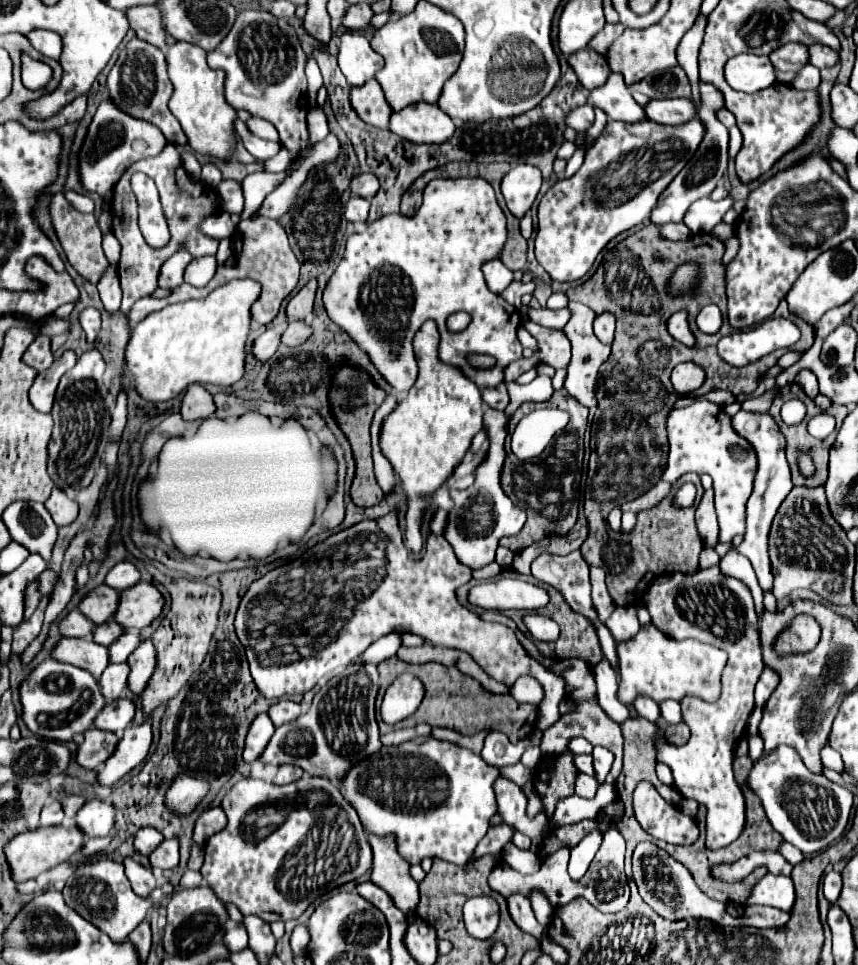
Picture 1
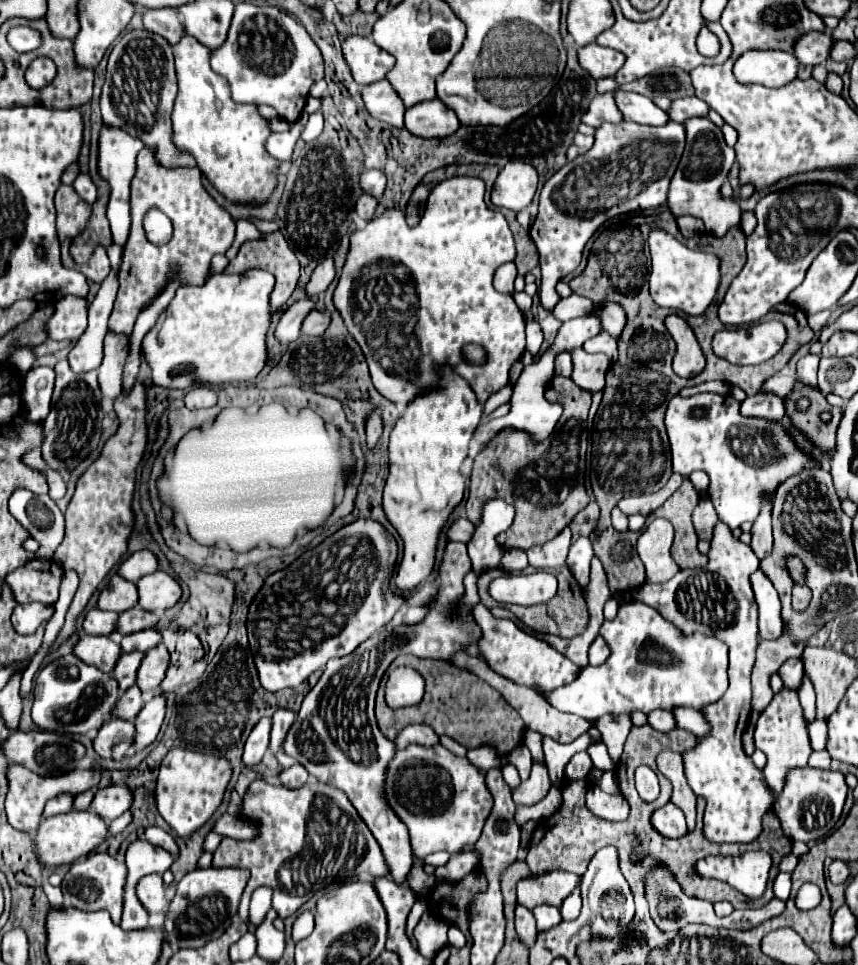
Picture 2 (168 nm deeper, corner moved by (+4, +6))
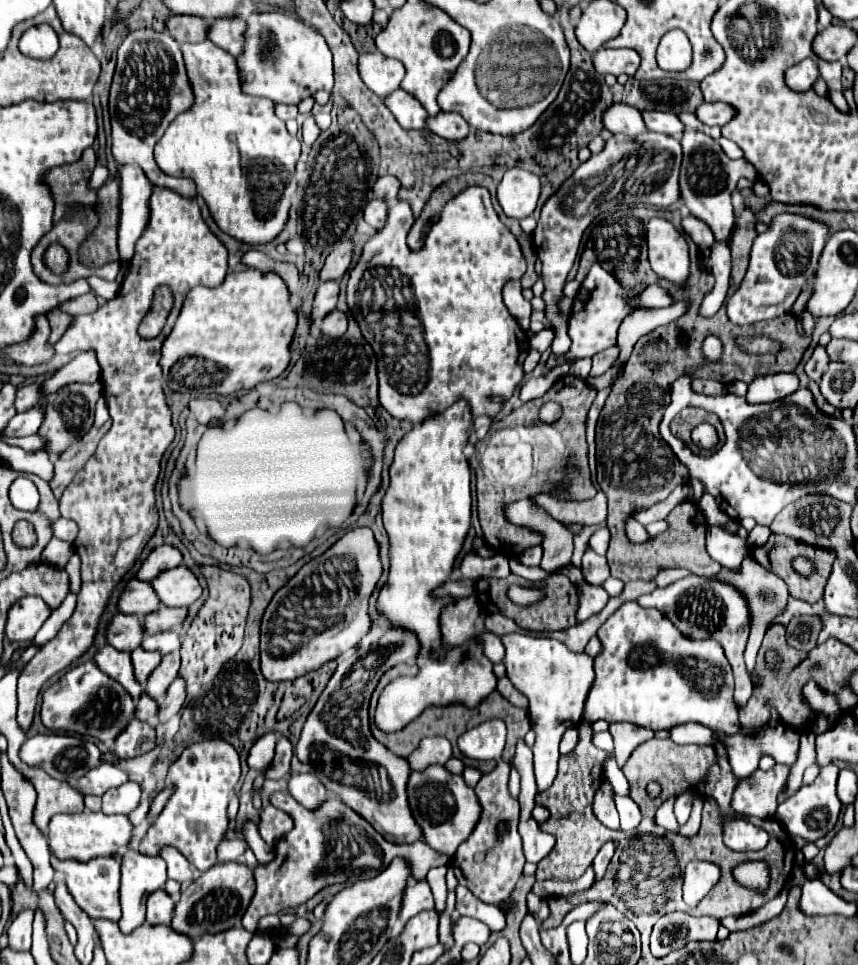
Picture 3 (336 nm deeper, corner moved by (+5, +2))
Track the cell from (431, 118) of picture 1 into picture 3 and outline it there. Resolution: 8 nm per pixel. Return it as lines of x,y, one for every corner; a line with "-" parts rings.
438,113
438,117
428,117
426,131
440,135
450,141
460,141
468,135
468,123
462,121
458,113

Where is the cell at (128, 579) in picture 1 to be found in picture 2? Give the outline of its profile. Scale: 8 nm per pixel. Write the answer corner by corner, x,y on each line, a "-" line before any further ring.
143,549
143,551
137,551
133,553
129,559
125,559
119,567
119,575
127,581
133,581
137,583
143,575
149,575
149,573
155,573
159,569
159,561
155,557
155,553

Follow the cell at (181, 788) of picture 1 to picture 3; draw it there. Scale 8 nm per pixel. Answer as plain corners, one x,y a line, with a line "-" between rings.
210,739
202,743
194,743
182,751
182,755
170,765
168,775
166,775
166,787
172,787
174,793
166,801
162,813
158,815
154,827
148,829
146,837
140,843
140,853
144,855
158,855
162,845
172,845
176,847
198,871
206,871
212,865
216,865
216,847
222,841
224,831
228,829
228,795
234,791
234,785
238,783
240,777
240,761
238,753
232,745
228,745
222,739

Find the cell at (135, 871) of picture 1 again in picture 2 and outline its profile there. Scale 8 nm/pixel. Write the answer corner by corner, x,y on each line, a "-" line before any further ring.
143,877
143,881
139,881
137,895
139,895
139,901
143,903
143,907
149,913
159,913
159,911
163,911
167,907
161,877

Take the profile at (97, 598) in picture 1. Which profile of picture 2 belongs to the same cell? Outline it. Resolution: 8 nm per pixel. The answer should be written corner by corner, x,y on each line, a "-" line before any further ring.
119,575
111,577
111,583
101,591
97,607
103,611
117,611
123,613
127,609
133,609
139,601
137,585
131,581
125,581

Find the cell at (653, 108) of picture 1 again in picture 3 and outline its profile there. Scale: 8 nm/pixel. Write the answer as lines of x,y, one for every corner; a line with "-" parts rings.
702,103
696,109
696,117
708,127
712,127
712,125
722,127
734,117
734,109
726,103

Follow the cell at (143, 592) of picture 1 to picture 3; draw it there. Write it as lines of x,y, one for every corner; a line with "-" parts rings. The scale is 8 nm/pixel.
184,565
162,571
150,581
150,585
166,607
188,607
202,595
198,579

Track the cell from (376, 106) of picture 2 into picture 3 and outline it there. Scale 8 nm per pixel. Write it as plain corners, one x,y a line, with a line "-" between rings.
396,89
394,93
390,93
388,97
384,97
382,101
386,101
386,107
390,109
390,113
394,113
394,119
398,121
398,125
402,129
424,129
426,127
426,117
428,113
424,111
424,107
406,91

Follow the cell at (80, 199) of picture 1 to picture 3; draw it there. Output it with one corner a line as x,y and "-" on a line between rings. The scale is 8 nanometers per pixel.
97,164
94,173
92,173
92,177
90,177
90,189
94,189
94,191
100,189
100,187
106,183
108,177
110,177
108,169
106,169
104,165

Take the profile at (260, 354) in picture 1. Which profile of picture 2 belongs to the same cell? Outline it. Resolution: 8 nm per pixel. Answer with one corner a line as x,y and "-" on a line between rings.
301,299
297,303
293,303
281,317
279,325
277,325
277,339
281,343
291,343
295,341
299,335
301,335
301,325
303,325
303,319
309,315
309,311
313,311
315,307
315,301
313,299

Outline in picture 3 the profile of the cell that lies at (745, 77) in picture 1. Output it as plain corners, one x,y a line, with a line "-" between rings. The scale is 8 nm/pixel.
808,57
806,61
800,61
798,65
792,65
790,69
786,69
784,81
794,91
808,91
812,87
812,83
816,81
818,75
820,73
818,73
816,61

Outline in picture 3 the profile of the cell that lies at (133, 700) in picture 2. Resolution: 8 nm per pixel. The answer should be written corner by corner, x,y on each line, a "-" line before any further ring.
142,693
142,697
138,699
138,705
136,705
134,717
138,717
140,721
146,721
146,719
150,719
150,717
156,715
156,709
158,709
156,701
150,699
146,693

